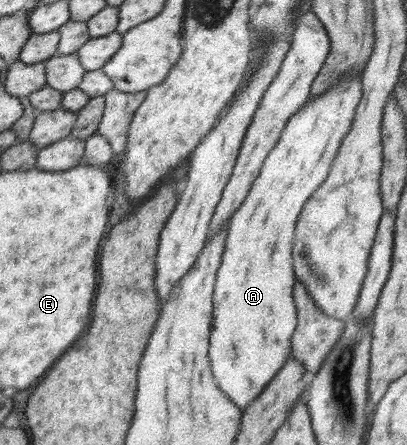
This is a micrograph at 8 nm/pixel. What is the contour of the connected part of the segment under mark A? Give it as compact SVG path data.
M363 69L343 73L333 89L307 100L288 120L278 143L266 156L251 191L227 227L228 240L221 259L221 268L217 272L216 291L213 292L213 331L209 361L212 363L217 384L241 411L262 393L291 357L291 338L298 325L293 298L296 279L292 271L295 226L306 200L326 181L341 141L350 131L355 109L363 94L362 72Z

